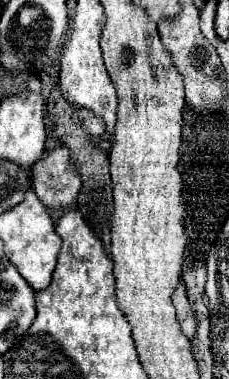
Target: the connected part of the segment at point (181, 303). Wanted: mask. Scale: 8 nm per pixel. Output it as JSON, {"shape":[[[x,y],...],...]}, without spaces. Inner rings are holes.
{"shape":[[[182,282],[178,284],[178,288],[176,288],[172,298],[174,298],[174,308],[176,308],[176,314],[178,314],[178,322],[182,326],[182,332],[190,340],[194,340],[194,336],[196,336],[196,316],[194,316],[194,310],[192,310],[190,302],[188,302],[186,288],[184,288]]]}

